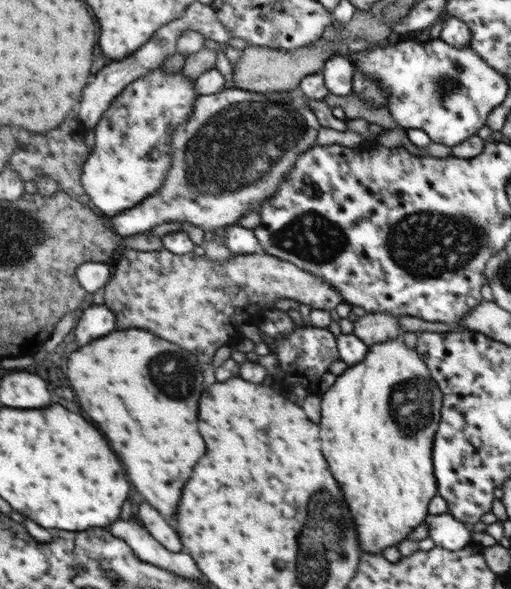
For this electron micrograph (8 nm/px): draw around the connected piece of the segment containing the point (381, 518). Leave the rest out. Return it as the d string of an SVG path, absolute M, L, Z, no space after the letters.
M400 337L367 346L368 351L360 363L347 366L347 368L336 376L334 383L319 395L320 407L320 439L324 439L324 455L328 455L328 463L332 463L332 475L340 479L340 487L344 487L344 495L348 495L348 507L352 507L352 515L356 515L356 532L358 532L358 542L362 553L381 553L392 545L398 545L408 533L420 525L420 521L426 515L426 507L431 497L437 494L435 477L432 471L431 449L439 422L440 397L442 394L436 382L430 377L426 362L422 356L412 349L406 349Z

